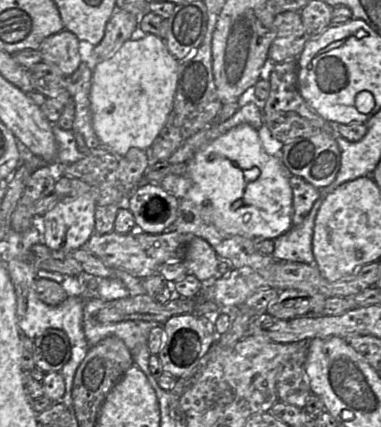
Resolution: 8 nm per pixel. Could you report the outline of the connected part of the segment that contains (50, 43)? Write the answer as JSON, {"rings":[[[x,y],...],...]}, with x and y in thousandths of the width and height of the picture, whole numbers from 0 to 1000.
{"rings":[[[171,68],[121,87],[100,117],[110,145],[147,155],[176,180],[202,164],[213,145],[207,94]]]}

